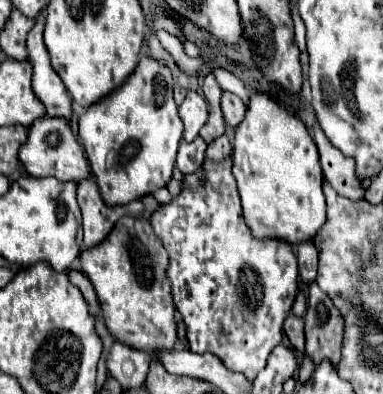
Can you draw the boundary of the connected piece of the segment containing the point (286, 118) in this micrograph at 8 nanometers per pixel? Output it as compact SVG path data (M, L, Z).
M253 91L245 119L235 131L233 141L233 175L237 179L241 203L243 203L243 217L249 225L251 233L259 239L263 237L277 237L287 243L301 243L313 239L313 235L325 223L325 197L321 191L323 185L323 171L319 165L319 151L317 145L305 127L305 123L287 111L279 101L269 97L267 93Z

